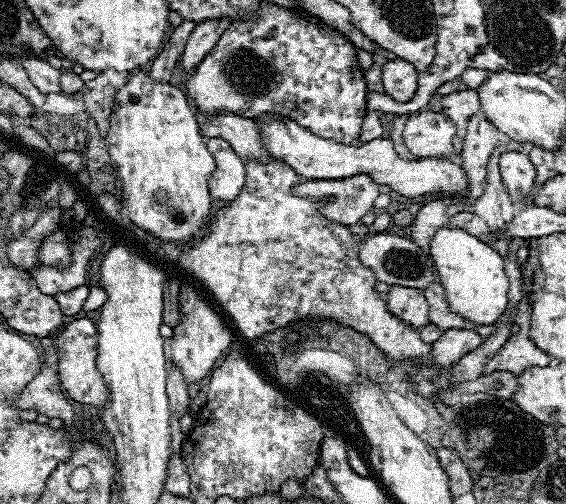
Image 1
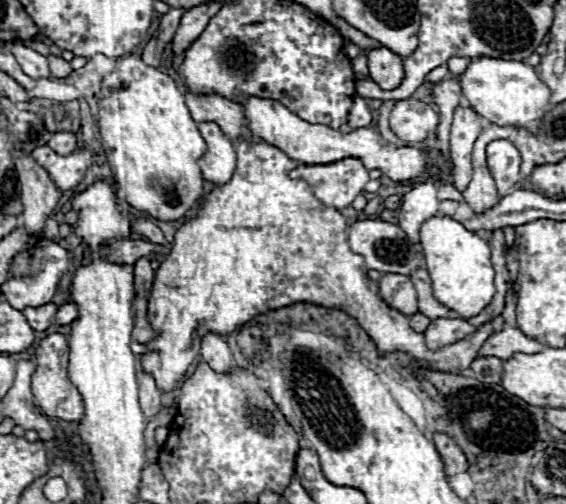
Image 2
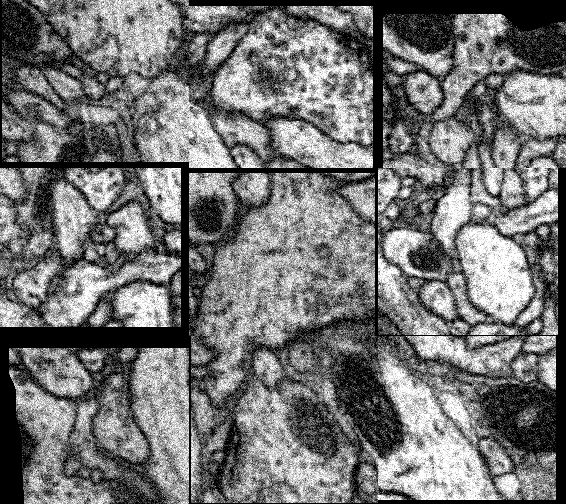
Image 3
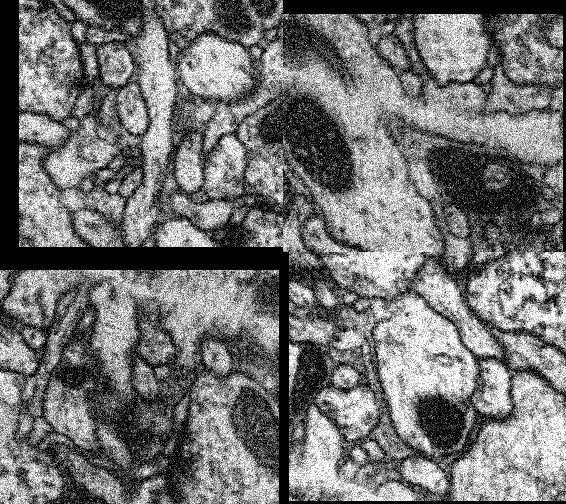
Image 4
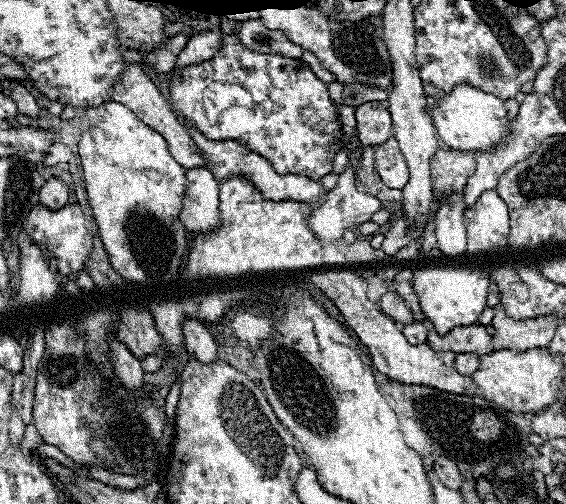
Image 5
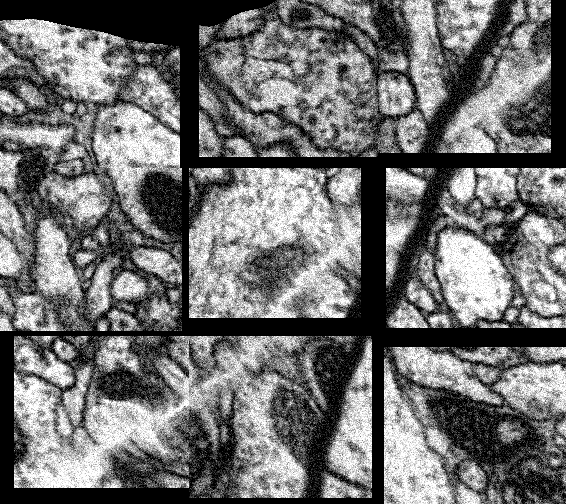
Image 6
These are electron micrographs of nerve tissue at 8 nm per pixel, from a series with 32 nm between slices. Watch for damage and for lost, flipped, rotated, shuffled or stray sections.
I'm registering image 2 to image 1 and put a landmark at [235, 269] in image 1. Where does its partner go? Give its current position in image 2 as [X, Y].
[230, 250]

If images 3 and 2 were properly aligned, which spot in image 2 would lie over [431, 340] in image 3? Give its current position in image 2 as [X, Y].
[393, 336]

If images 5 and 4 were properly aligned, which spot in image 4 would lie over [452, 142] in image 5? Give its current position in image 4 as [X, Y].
[193, 87]

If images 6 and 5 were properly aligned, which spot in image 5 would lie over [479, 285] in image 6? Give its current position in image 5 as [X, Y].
[457, 291]

